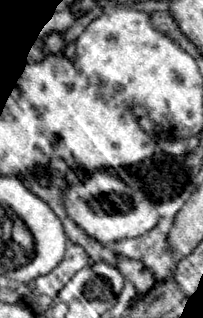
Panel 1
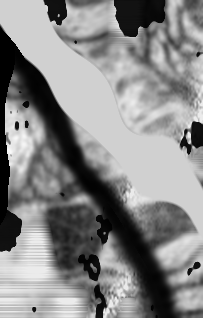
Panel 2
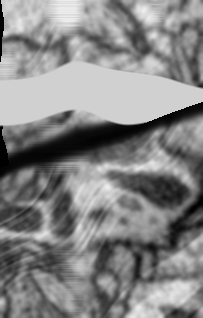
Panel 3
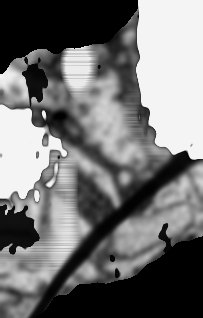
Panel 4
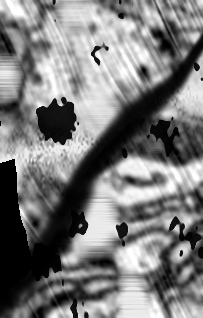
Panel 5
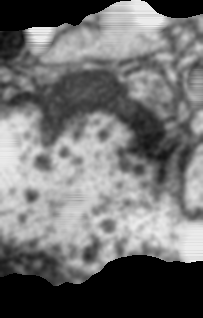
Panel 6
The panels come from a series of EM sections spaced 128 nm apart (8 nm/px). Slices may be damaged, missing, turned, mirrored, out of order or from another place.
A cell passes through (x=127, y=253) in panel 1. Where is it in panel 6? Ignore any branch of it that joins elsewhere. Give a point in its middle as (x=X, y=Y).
(x=147, y=86)

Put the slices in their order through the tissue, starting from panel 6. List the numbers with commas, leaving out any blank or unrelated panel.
6, 1, 4, 5, 2, 3

